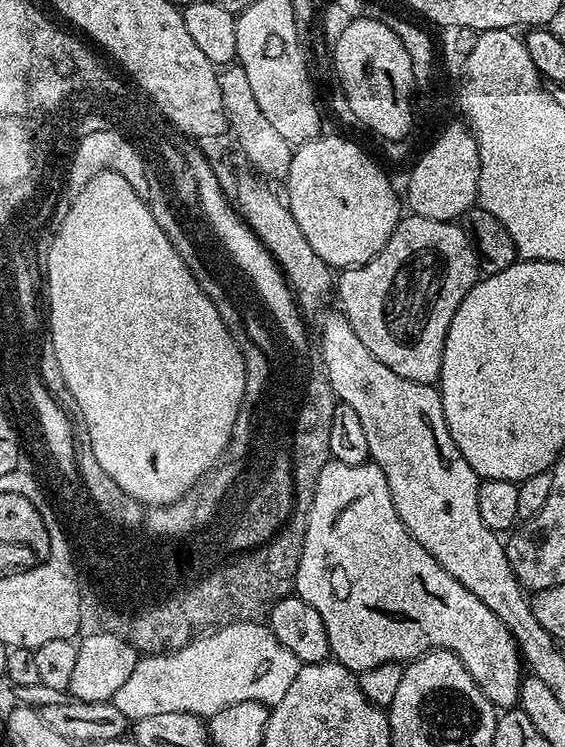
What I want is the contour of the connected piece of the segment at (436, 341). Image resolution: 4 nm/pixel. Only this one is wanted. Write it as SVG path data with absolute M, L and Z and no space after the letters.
M411 214L396 223L386 246L370 262L356 268L345 268L334 284L335 295L340 295L339 311L350 322L354 334L362 338L362 346L382 362L390 366L394 374L410 382L435 385L442 370L442 350L446 346L446 334L462 298L481 279L480 262L476 259L476 246L459 223L451 220L435 220Z

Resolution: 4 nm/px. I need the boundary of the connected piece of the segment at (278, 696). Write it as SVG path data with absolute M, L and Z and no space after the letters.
M238 620L234 624L225 624L223 628L215 629L207 634L197 635L184 648L177 648L175 652L163 654L148 654L137 659L134 674L122 682L111 703L122 710L122 714L129 721L141 720L150 714L174 714L175 712L189 712L201 718L213 716L222 706L234 706L234 702L262 702L269 706L282 702L286 690L294 678L298 678L301 667L298 657L290 654L282 642L268 627L267 623L254 620Z

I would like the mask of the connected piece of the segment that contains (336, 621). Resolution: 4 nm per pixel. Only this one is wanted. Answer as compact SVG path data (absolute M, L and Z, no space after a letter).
M329 460L326 466L322 466L322 474L318 474L318 486L314 490L314 502L310 506L310 514L306 522L306 542L302 542L302 558L298 558L298 574L296 575L295 595L302 597L318 614L322 614L322 622L326 626L326 638L331 659L338 664L345 664L354 673L365 672L374 666L382 666L393 662L411 662L423 656L426 650L445 648L447 652L453 652L470 670L470 678L486 694L488 701L496 705L497 709L507 710L520 699L520 682L522 679L522 657L520 649L516 646L516 640L510 634L510 630L490 610L490 606L482 606L462 582L458 582L438 563L430 553L423 548L417 540L406 530L402 518L394 510L394 502L390 498L390 486L386 482L386 474L374 463L347 464L337 460Z

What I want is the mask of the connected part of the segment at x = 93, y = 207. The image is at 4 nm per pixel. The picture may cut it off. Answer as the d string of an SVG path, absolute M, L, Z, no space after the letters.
M103 172L103 173L102 173L102 174L98 174L98 175L97 175L97 176L96 176L96 177L94 177L94 178L93 178L93 179L92 179L92 181L91 181L91 182L90 182L90 183L88 183L88 184L87 184L87 186L85 186L85 188L84 188L84 189L82 189L82 190L81 190L81 192L80 192L80 193L79 193L79 194L78 194L78 198L74 198L74 202L73 202L73 203L72 203L72 205L71 205L71 206L70 206L70 214L66 214L66 218L65 218L65 219L64 219L64 221L63 221L63 222L62 222L62 223L61 223L61 224L60 224L60 229L58 229L58 231L56 231L56 237L54 237L54 238L53 238L53 240L52 240L52 244L51 244L51 246L49 246L49 247L48 247L48 255L47 255L47 257L46 257L46 297L47 297L47 296L48 296L48 316L47 316L47 312L46 312L46 328L47 328L47 331L48 331L48 332L49 332L49 333L50 333L50 335L51 335L51 337L52 337L52 344L53 344L53 348L54 348L54 354L55 354L55 355L56 355L56 356L57 356L57 360L58 360L58 363L59 363L59 364L60 364L60 365L62 365L62 366L63 366L63 367L64 367L64 376L65 376L65 377L66 377L66 378L67 378L67 380L68 380L68 381L70 381L70 383L71 383L71 384L72 384L72 390L73 390L73 391L74 391L74 393L76 393L76 394L78 394L78 399L80 399L80 405L82 405L82 408L83 408L83 409L84 409L84 410L87 410L87 412L88 412L88 421L89 421L89 429L90 429L90 430L94 430L94 432L96 432L96 444L97 444L97 455L98 455L98 457L100 457L100 458L102 458L102 459L103 459L103 462L104 462L104 463L105 463L105 468L108 468L108 469L109 469L109 470L110 470L110 471L111 471L111 472L112 472L112 474L113 474L113 475L117 475L117 476L118 476L118 477L120 477L120 478L122 478L122 479L123 479L123 480L124 480L124 481L125 481L125 482L126 482L126 486L130 486L130 487L131 487L131 488L134 488L134 489L137 489L137 490L139 490L139 491L141 491L141 492L143 492L143 493L144 493L144 494L146 494L146 496L147 496L147 497L148 497L148 498L151 498L151 499L160 499L160 500L171 500L171 499L173 499L173 498L174 498L174 497L175 497L175 495L177 495L177 494L178 494L178 493L179 493L179 491L181 491L181 492L184 492L184 489L183 489L183 486L184 486L184 484L185 484L185 483L186 483L186 481L188 481L188 482L189 482L189 483L190 483L190 484L192 484L192 481L191 481L191 480L190 480L190 479L188 479L188 477L187 477L187 476L188 476L188 474L191 474L191 473L193 473L193 472L195 472L195 471L196 471L196 466L197 466L197 465L199 465L199 464L202 464L202 463L204 463L204 462L205 462L205 461L206 461L206 460L207 460L207 459L213 459L213 458L214 458L214 457L215 457L215 456L216 456L216 451L217 451L217 450L218 450L218 446L222 446L222 443L223 443L223 440L225 440L225 438L226 438L226 429L228 429L228 428L232 428L232 420L233 420L233 418L238 418L238 410L239 410L239 409L240 409L240 407L241 407L241 406L242 406L242 398L243 398L243 397L244 397L244 391L245 391L245 390L246 390L246 382L247 382L247 376L246 376L246 366L245 366L245 365L244 365L244 360L243 360L243 354L242 354L242 350L241 350L241 349L240 349L240 346L239 346L239 344L238 344L238 342L236 342L236 341L235 341L235 340L234 340L234 338L233 338L233 337L232 337L232 336L231 336L231 334L230 334L230 330L228 330L228 329L227 329L227 328L226 328L226 324L225 324L225 322L223 322L223 320L222 320L222 317L221 317L221 315L220 315L220 314L218 314L218 310L216 310L216 309L215 309L215 306L214 306L214 302L212 302L212 301L211 301L211 300L210 300L210 298L209 298L209 297L208 297L208 296L207 296L207 294L205 294L205 293L204 293L204 292L203 292L203 290L202 290L202 286L200 286L200 285L199 285L199 284L198 284L198 282L197 282L197 281L196 281L196 280L195 280L195 278L194 278L194 274L192 274L192 273L191 273L191 270L190 270L190 269L188 269L188 268L187 268L187 264L186 264L186 262L184 262L184 261L183 261L183 260L182 260L182 258L181 258L181 257L180 257L180 256L179 256L179 254L178 254L178 250L176 250L176 249L174 249L174 248L172 248L172 243L171 243L171 241L170 241L170 240L169 240L169 238L168 238L168 236L167 236L167 235L166 235L166 233L164 233L164 231L163 231L163 230L162 230L162 226L158 226L158 222L154 222L154 214L150 214L150 210L149 210L149 209L148 209L148 207L147 207L147 206L146 206L146 202L142 202L142 198L141 198L141 197L140 197L140 196L139 196L139 194L137 194L137 192L136 192L136 191L135 191L135 190L134 190L134 186L130 186L130 182L126 182L126 178L122 178L122 177L121 177L121 176L119 176L119 175L118 175L118 174L114 174L114 173L113 173L113 172Z

